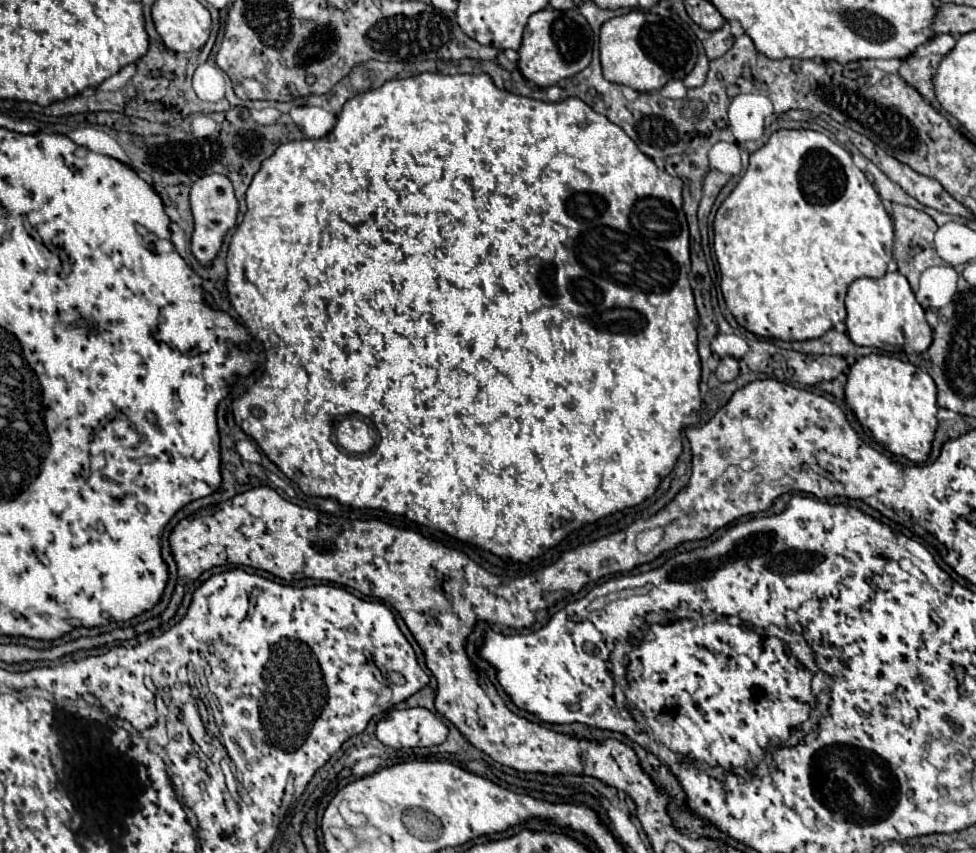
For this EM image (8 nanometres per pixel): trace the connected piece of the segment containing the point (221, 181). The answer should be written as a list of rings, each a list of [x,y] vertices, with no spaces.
[[[206,174],[194,182],[190,192],[192,214],[194,214],[194,234],[192,234],[192,254],[200,260],[200,264],[210,264],[210,260],[218,254],[222,246],[224,234],[236,224],[238,202],[234,196],[232,182],[224,174]]]

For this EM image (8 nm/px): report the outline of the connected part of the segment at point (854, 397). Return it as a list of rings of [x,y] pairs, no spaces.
[[[886,354],[862,356],[848,372],[846,404],[854,410],[860,424],[870,428],[874,438],[892,454],[912,462],[924,462],[928,458],[938,426],[936,384],[928,372]]]

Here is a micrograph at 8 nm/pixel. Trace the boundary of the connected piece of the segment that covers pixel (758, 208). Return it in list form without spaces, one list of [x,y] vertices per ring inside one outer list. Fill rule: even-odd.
[[[778,130],[770,136],[770,140],[756,150],[750,156],[750,164],[736,184],[736,188],[730,192],[730,196],[722,202],[722,206],[716,212],[714,218],[714,254],[720,264],[722,274],[722,294],[726,300],[728,310],[734,314],[740,326],[744,326],[748,332],[760,336],[760,338],[776,338],[776,340],[812,340],[820,338],[828,330],[834,328],[834,324],[846,320],[846,290],[848,286],[858,278],[882,278],[886,274],[888,264],[892,261],[892,244],[894,244],[894,222],[884,210],[884,204],[874,188],[872,182],[868,182],[866,174],[854,164],[852,156],[836,142],[832,142],[826,134],[814,132],[814,130]]]

